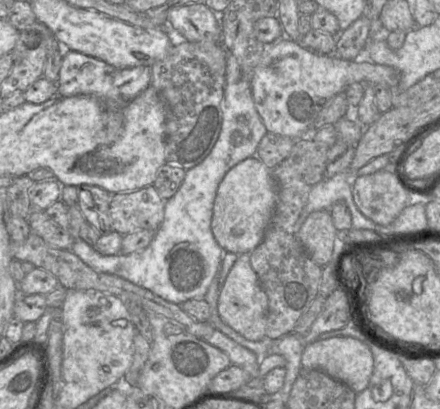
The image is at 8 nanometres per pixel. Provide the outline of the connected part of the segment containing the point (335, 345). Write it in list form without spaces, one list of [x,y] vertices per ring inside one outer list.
[[[337,336],[317,339],[307,344],[302,353],[301,365],[305,369],[322,370],[359,393],[369,385],[374,370],[374,358],[370,348],[362,341],[350,336]]]

